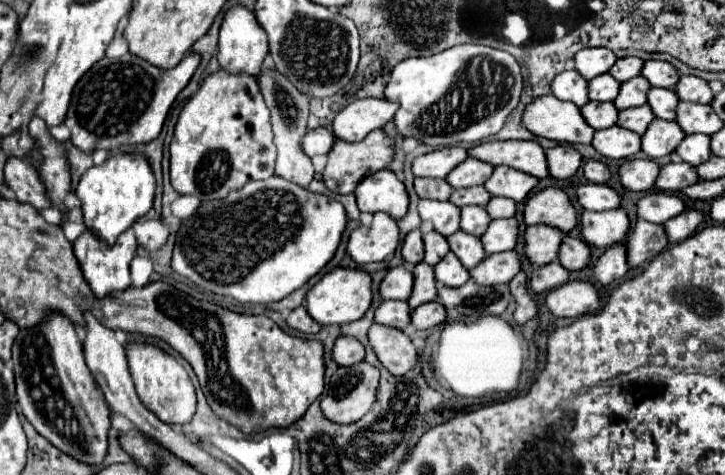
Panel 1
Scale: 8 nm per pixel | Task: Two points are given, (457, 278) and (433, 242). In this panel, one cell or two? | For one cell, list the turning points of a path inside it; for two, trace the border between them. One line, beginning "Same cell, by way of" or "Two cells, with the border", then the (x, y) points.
Two cells, with the border (434, 266), (437, 265), (437, 263), (441, 261), (441, 259), (448, 252), (450, 252)

